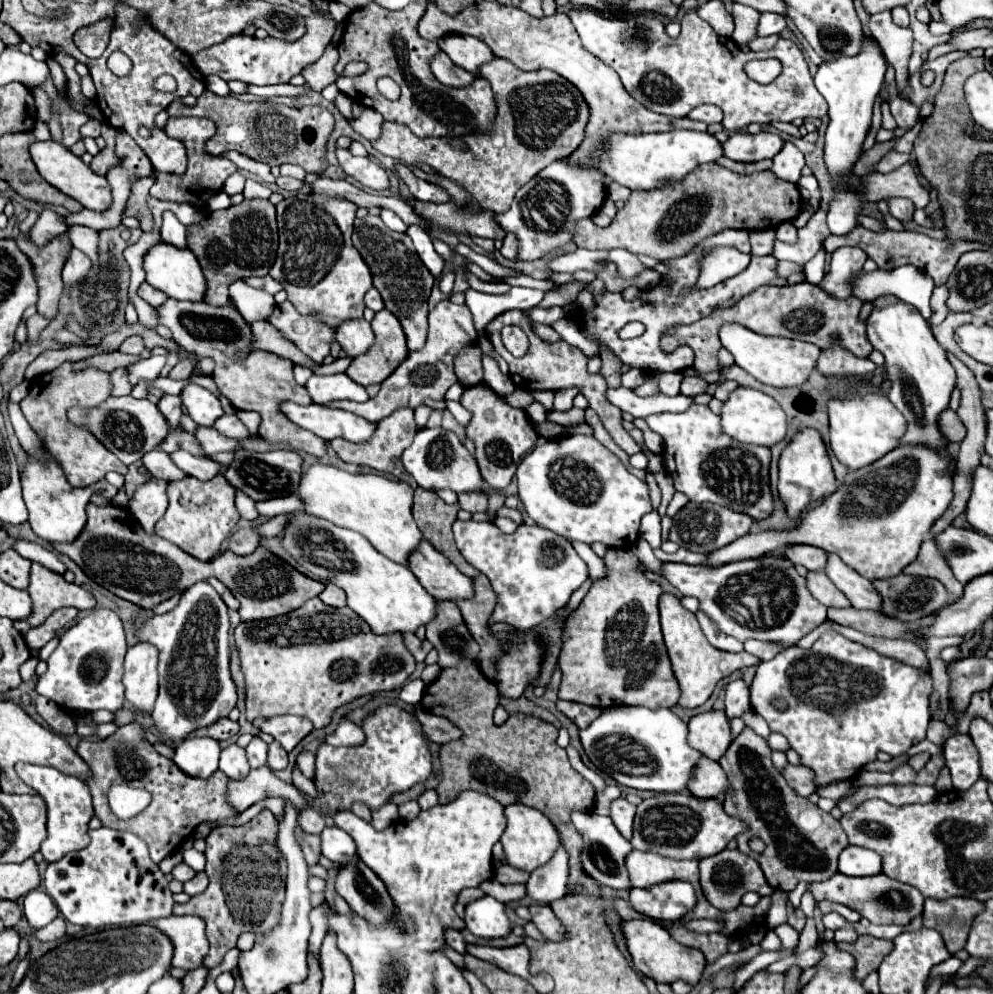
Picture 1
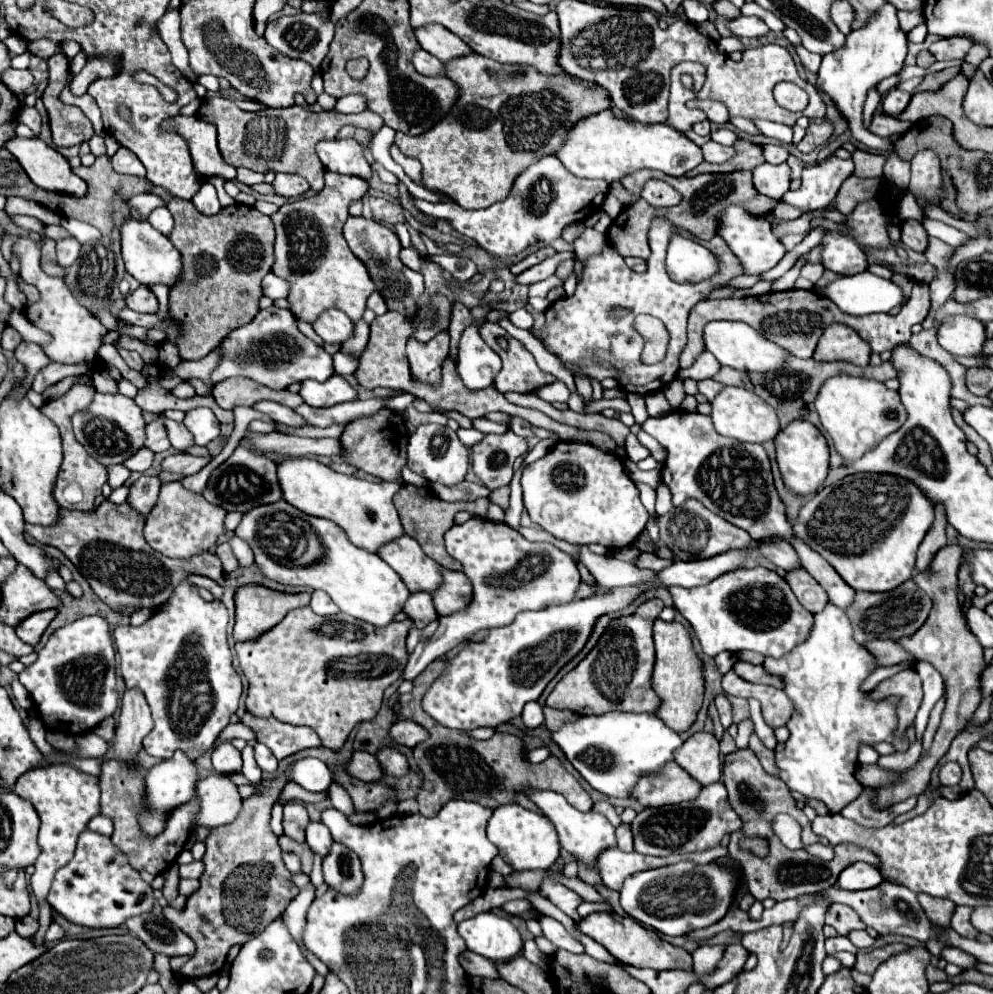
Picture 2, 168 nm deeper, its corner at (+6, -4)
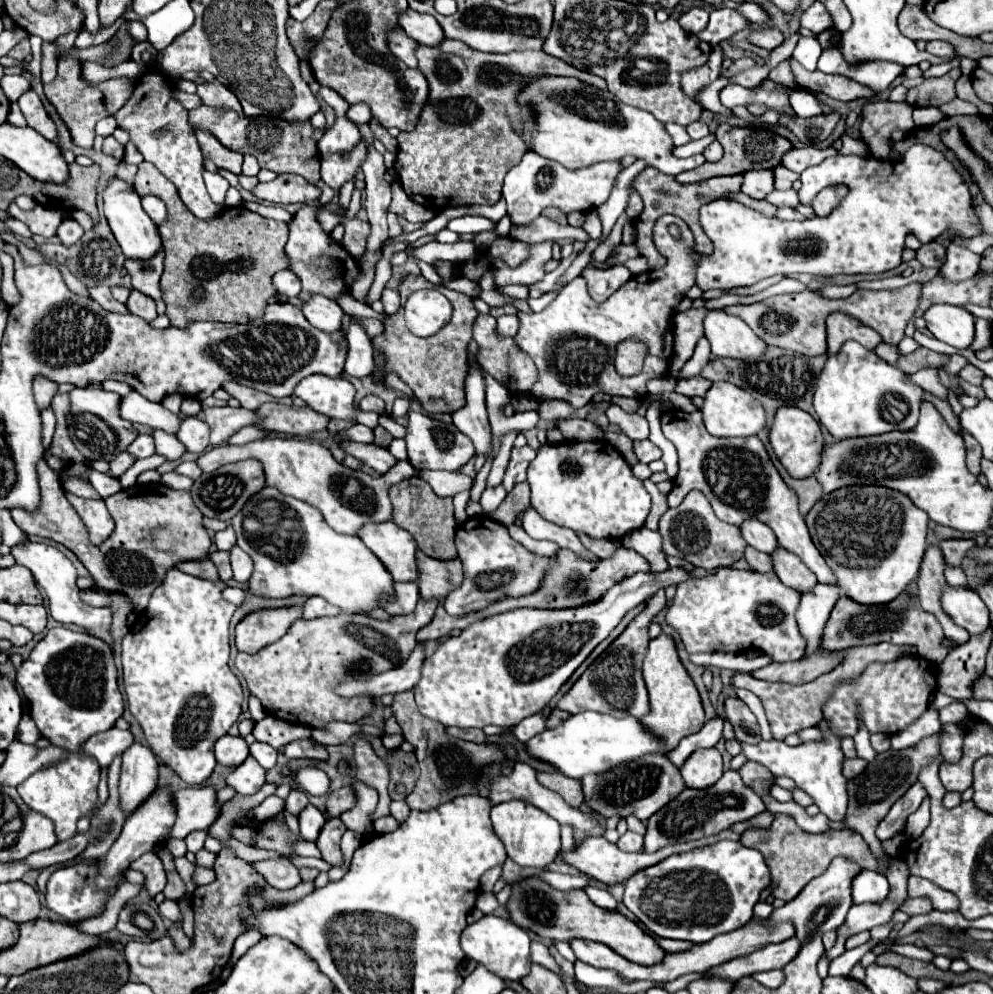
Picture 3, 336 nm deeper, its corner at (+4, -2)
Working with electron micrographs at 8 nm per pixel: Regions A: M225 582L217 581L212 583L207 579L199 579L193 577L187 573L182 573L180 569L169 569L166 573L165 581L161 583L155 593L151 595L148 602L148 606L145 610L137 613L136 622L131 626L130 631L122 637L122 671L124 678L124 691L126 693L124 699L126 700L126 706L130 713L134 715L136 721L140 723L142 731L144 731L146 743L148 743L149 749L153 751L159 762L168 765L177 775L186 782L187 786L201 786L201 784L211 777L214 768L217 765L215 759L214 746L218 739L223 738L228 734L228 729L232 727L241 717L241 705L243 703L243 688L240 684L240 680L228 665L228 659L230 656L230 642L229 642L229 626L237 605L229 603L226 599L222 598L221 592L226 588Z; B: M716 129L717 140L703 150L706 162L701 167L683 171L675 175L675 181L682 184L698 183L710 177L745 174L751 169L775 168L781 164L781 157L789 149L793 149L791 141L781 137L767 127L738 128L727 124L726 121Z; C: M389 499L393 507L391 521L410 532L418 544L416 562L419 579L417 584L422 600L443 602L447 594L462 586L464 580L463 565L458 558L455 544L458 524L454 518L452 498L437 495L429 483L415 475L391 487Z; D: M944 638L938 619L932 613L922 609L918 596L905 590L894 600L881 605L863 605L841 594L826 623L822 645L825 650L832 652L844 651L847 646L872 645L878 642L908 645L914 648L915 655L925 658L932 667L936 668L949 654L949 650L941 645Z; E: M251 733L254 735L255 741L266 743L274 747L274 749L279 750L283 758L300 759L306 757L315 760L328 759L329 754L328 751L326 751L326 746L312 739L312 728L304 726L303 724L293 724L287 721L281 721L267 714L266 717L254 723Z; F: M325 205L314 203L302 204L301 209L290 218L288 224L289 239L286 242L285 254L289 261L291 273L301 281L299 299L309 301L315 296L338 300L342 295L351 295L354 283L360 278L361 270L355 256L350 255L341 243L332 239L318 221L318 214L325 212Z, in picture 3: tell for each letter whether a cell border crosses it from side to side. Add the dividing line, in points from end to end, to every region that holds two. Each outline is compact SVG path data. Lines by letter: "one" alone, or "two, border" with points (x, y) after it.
A: one
B: two, border (717, 139), (721, 144), (722, 156), (717, 161), (706, 162)
C: two, border (418, 550), (434, 558), (457, 558)
D: one
E: two, border (310, 738), (291, 740), (278, 749)
F: one

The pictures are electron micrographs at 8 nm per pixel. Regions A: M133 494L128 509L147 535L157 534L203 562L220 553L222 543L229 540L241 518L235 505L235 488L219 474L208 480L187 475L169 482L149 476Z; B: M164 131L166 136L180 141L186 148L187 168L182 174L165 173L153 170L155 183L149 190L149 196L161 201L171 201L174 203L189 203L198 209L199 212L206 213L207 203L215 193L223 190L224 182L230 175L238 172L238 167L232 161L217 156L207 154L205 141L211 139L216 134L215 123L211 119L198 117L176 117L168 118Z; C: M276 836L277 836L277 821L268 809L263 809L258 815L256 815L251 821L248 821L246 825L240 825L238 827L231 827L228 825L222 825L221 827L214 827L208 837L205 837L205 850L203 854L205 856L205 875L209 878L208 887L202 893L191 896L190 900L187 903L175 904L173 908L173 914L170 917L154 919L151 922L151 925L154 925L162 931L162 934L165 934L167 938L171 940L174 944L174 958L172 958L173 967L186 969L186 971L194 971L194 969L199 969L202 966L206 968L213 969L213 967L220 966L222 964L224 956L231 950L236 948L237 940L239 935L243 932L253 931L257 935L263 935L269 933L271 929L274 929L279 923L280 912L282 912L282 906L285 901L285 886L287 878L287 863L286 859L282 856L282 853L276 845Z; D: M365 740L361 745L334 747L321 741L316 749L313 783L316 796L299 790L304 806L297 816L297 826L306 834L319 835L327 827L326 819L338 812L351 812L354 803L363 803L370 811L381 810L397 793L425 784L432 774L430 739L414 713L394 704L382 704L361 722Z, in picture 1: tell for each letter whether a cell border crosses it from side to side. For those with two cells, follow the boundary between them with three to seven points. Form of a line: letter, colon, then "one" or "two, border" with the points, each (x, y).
A: two, border (168, 482), (165, 491), (168, 504), (163, 514), (155, 523), (155, 533)
B: one
C: two, border (173, 914), (193, 914), (202, 920), (209, 946), (202, 959), (203, 965)
D: one

